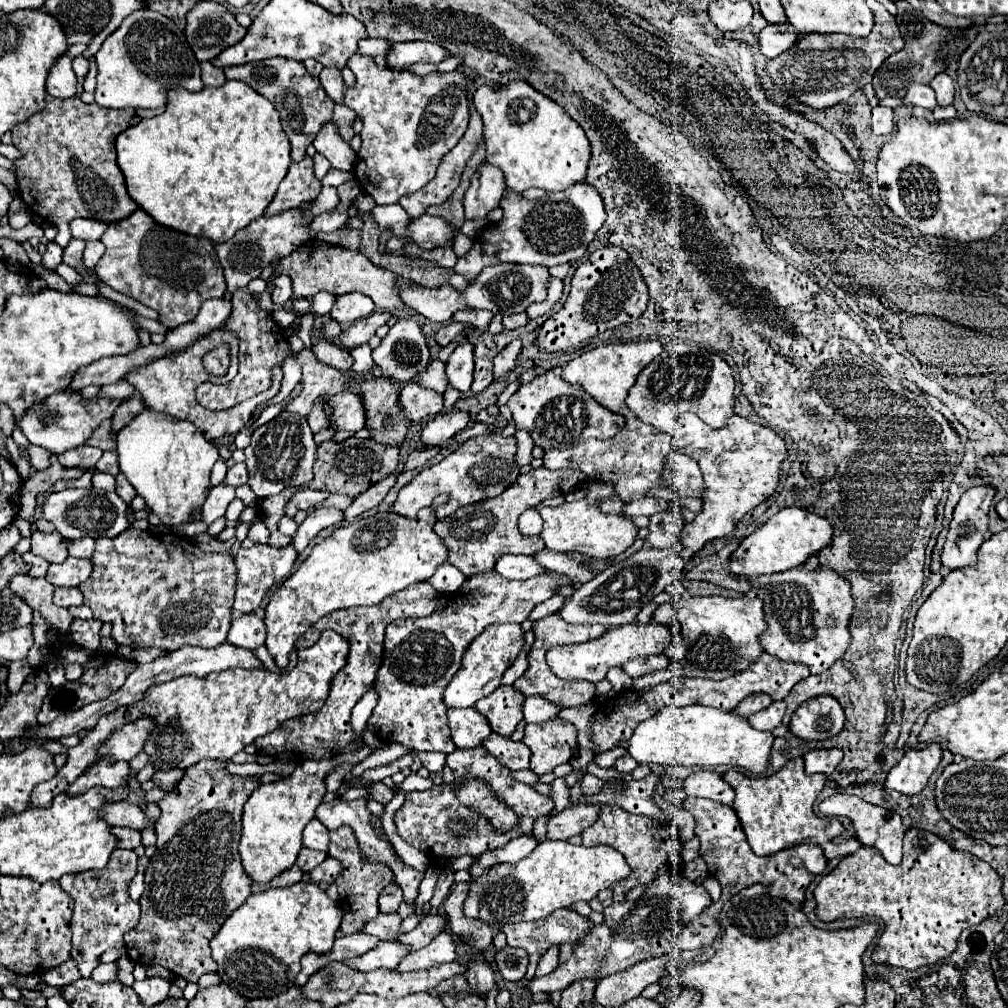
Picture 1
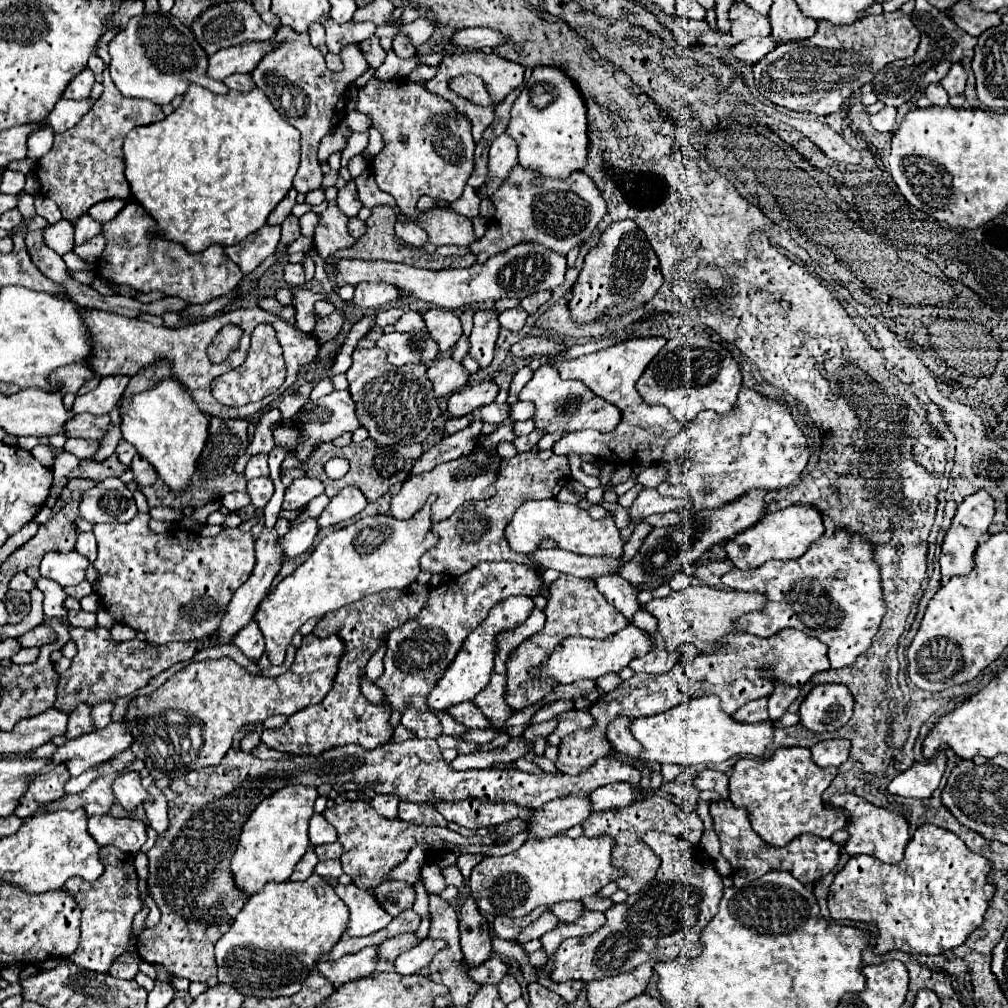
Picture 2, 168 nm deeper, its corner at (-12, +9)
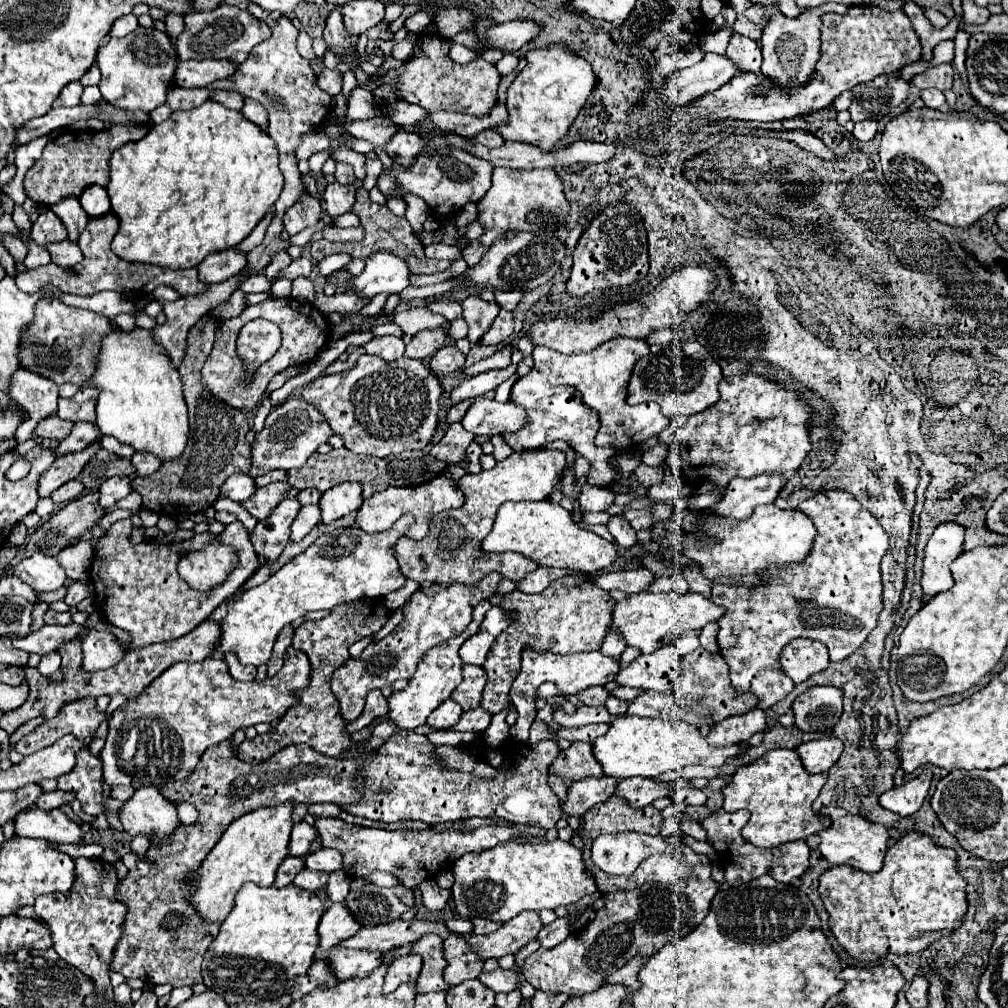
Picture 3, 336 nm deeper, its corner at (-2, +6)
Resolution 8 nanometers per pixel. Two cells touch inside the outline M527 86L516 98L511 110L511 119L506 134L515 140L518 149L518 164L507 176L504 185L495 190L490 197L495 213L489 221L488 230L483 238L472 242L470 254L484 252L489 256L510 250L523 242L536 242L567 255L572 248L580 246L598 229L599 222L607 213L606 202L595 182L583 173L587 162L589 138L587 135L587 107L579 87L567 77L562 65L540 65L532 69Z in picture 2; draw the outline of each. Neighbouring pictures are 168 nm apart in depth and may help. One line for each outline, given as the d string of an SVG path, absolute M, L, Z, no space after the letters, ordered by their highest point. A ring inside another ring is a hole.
M540 65L532 70L527 86L513 104L506 134L515 140L520 166L543 177L565 179L586 166L587 107L579 87L567 77L562 65Z
M517 164L504 185L499 186L490 199L495 206L495 213L483 238L468 246L472 255L484 252L496 256L523 242L536 242L555 253L567 255L572 248L580 246L594 234L607 213L605 199L595 182L583 171L576 171L570 177L560 179L543 177Z

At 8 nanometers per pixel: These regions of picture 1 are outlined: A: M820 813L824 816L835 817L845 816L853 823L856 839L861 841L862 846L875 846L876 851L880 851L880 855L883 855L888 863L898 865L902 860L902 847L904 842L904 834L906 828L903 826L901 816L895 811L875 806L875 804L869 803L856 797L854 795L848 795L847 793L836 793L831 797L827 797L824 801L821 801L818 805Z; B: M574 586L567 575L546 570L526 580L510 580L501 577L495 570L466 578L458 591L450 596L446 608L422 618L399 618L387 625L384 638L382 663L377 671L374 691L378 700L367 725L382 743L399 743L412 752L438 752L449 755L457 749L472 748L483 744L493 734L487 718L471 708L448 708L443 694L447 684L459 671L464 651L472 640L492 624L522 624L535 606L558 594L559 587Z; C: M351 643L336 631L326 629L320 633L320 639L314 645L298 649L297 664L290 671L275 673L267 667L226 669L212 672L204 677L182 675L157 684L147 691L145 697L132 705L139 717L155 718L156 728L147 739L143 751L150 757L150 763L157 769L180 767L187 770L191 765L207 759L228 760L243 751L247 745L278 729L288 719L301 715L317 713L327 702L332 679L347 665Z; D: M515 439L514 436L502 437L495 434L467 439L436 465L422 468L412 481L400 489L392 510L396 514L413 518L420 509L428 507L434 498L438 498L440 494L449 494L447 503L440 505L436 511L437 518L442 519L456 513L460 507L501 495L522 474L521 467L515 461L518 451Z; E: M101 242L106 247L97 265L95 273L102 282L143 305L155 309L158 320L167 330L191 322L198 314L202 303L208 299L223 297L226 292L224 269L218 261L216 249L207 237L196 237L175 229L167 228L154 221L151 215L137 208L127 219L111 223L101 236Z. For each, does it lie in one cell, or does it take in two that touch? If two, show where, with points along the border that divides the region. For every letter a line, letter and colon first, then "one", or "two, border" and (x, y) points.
A: one
B: two, border (448, 708), (446, 716), (451, 741), (458, 748)
C: one
D: one
E: one

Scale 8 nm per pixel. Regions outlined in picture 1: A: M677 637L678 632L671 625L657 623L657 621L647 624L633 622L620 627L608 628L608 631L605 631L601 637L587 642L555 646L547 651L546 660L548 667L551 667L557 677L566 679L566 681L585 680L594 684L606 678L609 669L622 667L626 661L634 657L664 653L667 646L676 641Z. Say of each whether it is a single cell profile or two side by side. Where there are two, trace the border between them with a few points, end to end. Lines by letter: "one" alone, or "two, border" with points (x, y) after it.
A: one

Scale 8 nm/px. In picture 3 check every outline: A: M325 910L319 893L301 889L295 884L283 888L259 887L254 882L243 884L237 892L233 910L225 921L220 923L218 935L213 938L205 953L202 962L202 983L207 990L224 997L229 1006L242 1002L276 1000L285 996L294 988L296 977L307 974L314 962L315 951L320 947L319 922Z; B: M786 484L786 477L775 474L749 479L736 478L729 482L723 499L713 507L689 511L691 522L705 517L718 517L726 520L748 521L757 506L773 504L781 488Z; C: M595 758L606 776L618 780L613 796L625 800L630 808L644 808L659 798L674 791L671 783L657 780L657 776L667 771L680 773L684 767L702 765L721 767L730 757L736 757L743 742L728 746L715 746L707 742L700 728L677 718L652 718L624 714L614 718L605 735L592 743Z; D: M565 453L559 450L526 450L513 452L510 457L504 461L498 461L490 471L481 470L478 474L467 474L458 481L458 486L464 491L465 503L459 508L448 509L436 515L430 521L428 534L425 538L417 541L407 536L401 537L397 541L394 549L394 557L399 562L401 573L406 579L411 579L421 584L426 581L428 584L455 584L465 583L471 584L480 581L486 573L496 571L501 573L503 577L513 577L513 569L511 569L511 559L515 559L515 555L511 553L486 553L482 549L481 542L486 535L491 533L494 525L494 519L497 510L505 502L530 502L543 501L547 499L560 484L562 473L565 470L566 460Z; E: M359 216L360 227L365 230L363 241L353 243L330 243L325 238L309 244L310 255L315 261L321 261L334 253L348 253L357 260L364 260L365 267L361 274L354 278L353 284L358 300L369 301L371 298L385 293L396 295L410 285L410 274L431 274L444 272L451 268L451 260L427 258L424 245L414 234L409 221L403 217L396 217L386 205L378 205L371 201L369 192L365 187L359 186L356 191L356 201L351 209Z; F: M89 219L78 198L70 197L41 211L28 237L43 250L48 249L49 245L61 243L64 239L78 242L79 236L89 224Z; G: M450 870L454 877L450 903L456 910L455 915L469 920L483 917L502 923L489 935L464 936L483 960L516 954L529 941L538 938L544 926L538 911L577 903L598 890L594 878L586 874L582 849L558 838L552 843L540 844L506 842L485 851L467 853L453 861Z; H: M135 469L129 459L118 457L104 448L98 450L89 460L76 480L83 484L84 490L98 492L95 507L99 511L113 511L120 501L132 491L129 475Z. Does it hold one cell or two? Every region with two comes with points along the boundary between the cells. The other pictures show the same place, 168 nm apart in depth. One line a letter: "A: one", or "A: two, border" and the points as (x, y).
A: one
B: one
C: two, border (656, 779), (638, 775), (618, 780)
D: one
E: two, border (363, 259), (374, 252), (387, 250), (402, 258), (410, 273)
F: two, border (51, 208), (50, 210), (65, 228), (68, 238)
G: two, border (537, 911), (527, 909), (502, 923)
H: two, border (128, 478), (125, 475), (111, 476), (97, 489), (98, 491)

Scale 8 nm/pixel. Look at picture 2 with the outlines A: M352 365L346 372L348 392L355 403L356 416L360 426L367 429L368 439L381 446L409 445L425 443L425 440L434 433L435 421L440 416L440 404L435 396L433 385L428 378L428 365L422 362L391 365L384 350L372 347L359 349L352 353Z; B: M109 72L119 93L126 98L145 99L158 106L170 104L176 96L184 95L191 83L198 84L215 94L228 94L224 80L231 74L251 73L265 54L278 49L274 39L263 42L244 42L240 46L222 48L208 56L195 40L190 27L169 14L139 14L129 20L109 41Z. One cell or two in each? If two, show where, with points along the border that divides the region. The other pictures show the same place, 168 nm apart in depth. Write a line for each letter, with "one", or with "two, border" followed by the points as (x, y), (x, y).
A: one
B: two, border (208, 56), (205, 72), (210, 77), (223, 81)

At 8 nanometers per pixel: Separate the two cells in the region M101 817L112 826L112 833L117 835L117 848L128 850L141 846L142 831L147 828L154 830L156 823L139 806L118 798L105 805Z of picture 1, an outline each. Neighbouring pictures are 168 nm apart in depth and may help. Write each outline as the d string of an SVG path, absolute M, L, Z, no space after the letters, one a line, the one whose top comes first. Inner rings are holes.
M118 798L105 805L101 817L111 826L130 827L140 832L147 828L154 830L156 823L139 806Z
M112 826L112 833L117 835L117 848L134 850L142 844L142 832L124 826Z

